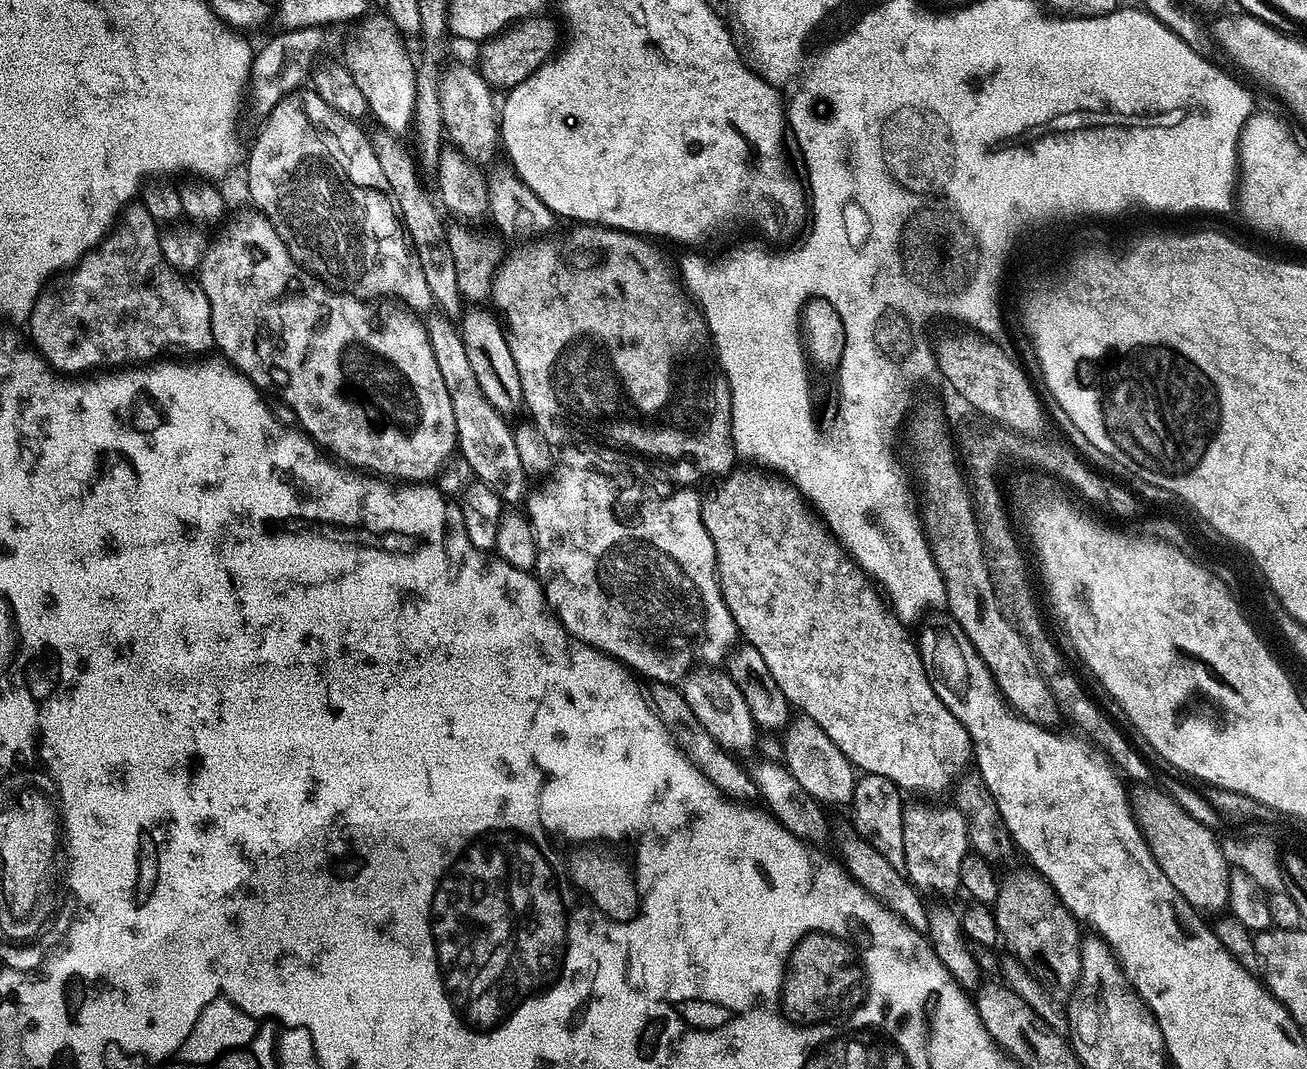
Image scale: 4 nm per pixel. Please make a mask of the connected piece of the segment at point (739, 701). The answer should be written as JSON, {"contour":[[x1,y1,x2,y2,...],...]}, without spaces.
{"contour":[[696,666,684,677,682,691,686,702,690,702,690,710,694,710,694,718,702,722,702,726,718,742,720,747,732,754,741,754,751,749,756,742,758,727,752,721,750,706,746,706,746,698,742,698,742,690,730,678,730,674,720,666]]}

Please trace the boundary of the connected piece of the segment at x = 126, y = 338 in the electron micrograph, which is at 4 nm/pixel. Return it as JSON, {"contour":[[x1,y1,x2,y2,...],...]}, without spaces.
{"contour":[[133,202,120,213,112,231,109,232,103,240,101,240,100,245,98,245,97,248,91,248,91,250,89,250,87,254,84,255,84,257,82,257,78,263,76,263,75,266,69,268,67,272,63,273,63,275,61,275,59,279,55,281,55,283,53,283,51,286,45,287,44,291,41,292,40,297,34,302,34,310,28,315,26,327,28,327,29,334,32,335,32,340,30,339,31,347,35,348,36,351,44,357,44,361,47,362,47,364,56,372,61,374,92,374,97,370,119,370,125,366,144,366,149,362,156,362,161,358,167,357,164,356,167,354,167,352,204,352,200,354,208,354,211,353,208,351,213,351,214,345,212,343,212,327,210,326,210,298,206,298,206,294,202,290,202,286,199,282,197,282,195,279,189,278,187,275,185,275,185,273,179,272,179,270,176,268,171,268,170,265,165,262,164,255,162,254,162,246,160,245,160,233,161,229,158,227,158,222,150,214,150,210,146,210,144,203]]}

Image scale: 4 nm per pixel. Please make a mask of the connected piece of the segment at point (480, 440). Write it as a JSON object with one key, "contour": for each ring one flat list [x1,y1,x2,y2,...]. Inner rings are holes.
{"contour":[[437,308,429,309,424,316,424,328,434,352,435,362,441,371,442,382,450,394,450,406,454,406,454,422,456,423,456,443,459,455,464,456,469,463,469,470,475,479,498,494,505,505,512,506,525,499,530,484,522,470,522,461,518,459,518,450,512,437,513,425,507,424,505,417,482,394,478,386,474,370,467,361,467,355,457,325,451,317],[525,480,525,481,524,481]]}

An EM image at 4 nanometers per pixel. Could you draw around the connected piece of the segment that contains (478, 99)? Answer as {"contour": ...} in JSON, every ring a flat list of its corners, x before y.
{"contour":[[449,63,440,78,442,122,447,137,468,160,483,165,498,146,498,104,492,101,493,89,475,67]]}

